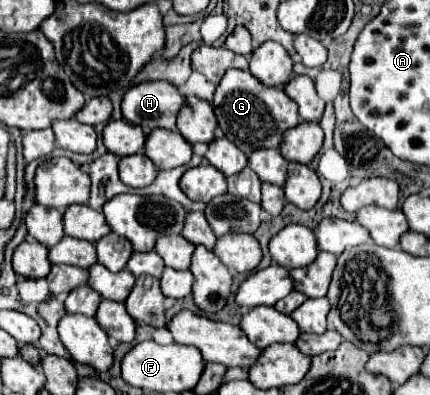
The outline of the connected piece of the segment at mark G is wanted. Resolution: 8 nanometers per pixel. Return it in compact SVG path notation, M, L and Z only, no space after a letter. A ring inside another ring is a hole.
M228 69L224 73L220 85L216 87L212 105L224 137L236 143L246 155L256 149L276 149L284 131L300 123L298 105L280 87L266 87L256 77L252 77L252 73L242 69Z

